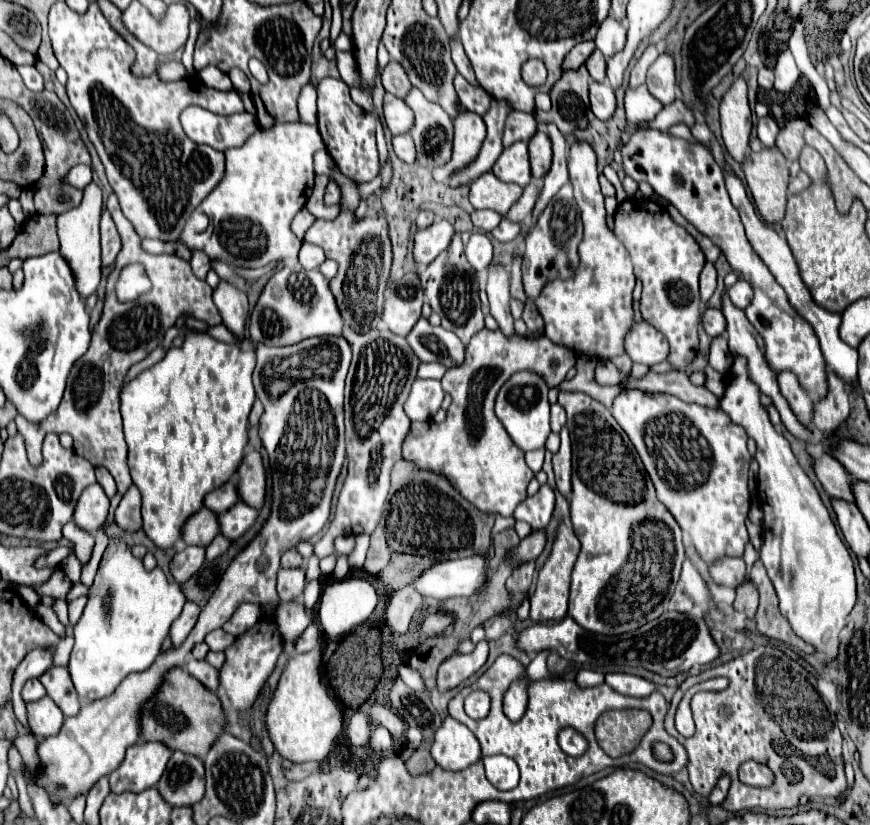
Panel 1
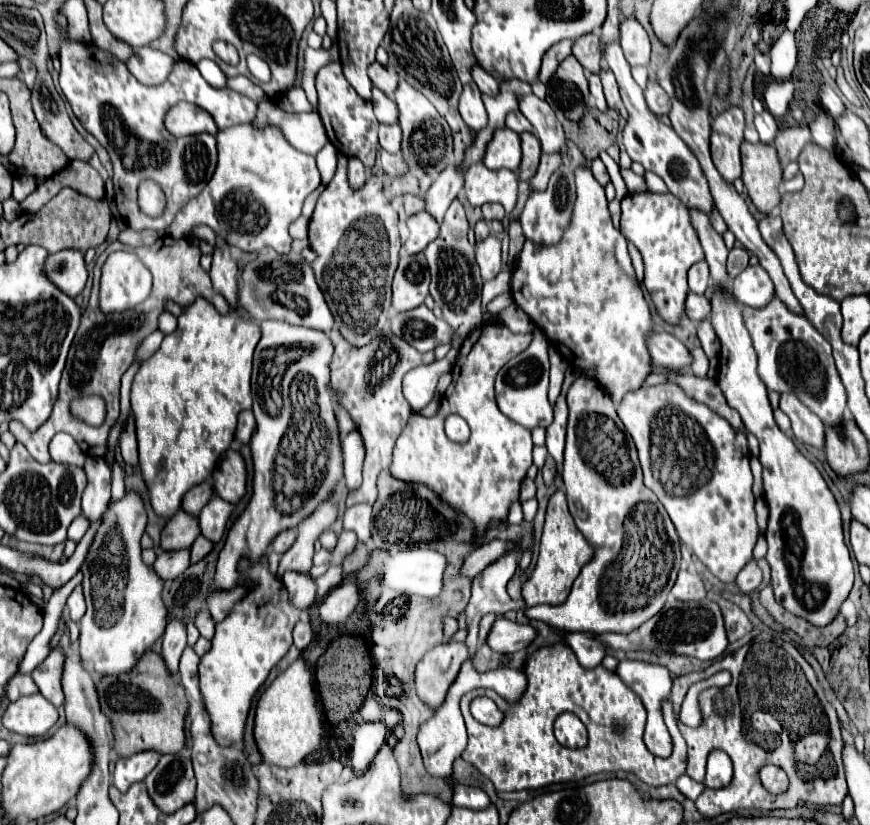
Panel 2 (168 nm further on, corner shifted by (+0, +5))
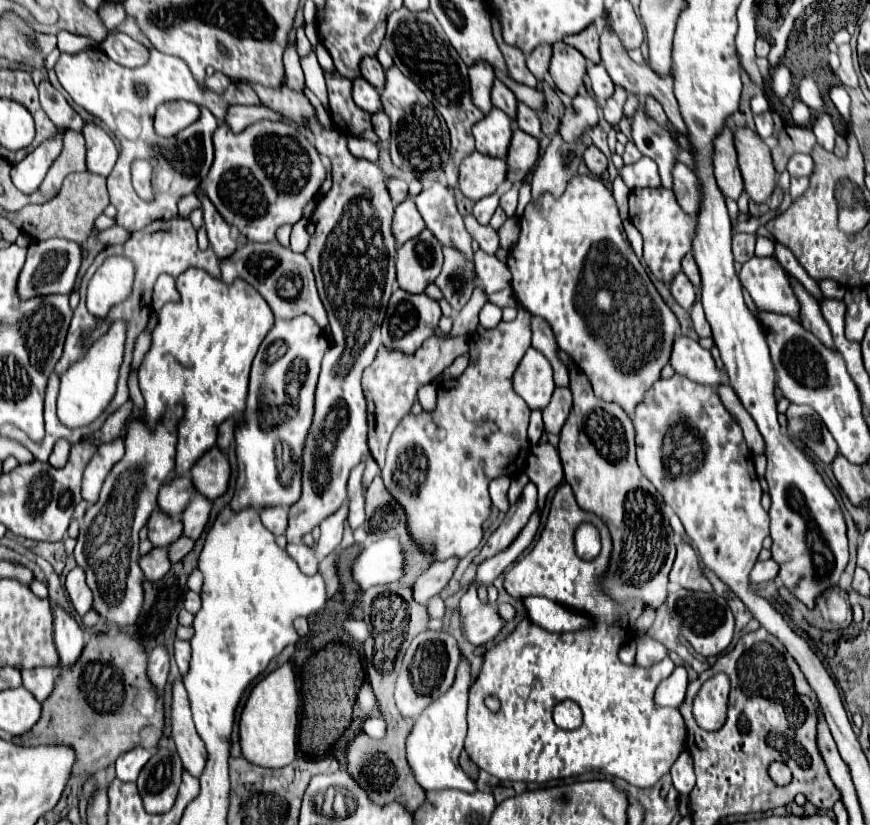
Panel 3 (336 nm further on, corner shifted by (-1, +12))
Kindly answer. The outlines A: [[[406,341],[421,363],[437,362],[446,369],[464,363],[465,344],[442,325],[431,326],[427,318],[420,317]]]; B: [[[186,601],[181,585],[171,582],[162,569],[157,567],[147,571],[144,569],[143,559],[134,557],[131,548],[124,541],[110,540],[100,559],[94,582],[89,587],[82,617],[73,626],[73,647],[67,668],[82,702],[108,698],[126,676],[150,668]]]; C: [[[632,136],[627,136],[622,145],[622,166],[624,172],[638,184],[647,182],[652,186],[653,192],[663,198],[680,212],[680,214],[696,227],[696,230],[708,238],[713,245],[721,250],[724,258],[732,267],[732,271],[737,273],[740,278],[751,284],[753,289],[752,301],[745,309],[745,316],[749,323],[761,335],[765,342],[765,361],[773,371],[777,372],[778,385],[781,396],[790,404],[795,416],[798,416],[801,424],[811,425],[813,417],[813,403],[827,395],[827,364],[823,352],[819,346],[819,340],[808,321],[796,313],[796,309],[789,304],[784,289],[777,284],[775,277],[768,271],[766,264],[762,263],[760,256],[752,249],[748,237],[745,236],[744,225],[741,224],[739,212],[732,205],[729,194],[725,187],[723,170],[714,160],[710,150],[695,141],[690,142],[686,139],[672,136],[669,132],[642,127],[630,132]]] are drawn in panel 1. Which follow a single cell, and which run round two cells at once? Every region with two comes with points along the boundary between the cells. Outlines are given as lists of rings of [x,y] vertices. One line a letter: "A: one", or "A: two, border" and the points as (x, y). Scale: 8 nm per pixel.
A: one
B: one
C: two, border (777, 373), (789, 370), (808, 392), (813, 402)

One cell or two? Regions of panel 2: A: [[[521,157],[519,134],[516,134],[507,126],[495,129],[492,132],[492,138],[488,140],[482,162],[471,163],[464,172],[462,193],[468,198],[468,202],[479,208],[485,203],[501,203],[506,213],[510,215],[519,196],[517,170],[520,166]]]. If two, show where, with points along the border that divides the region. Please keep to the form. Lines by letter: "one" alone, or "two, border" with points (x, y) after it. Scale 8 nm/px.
A: two, border (481, 163), (489, 168), (508, 168), (516, 172)

